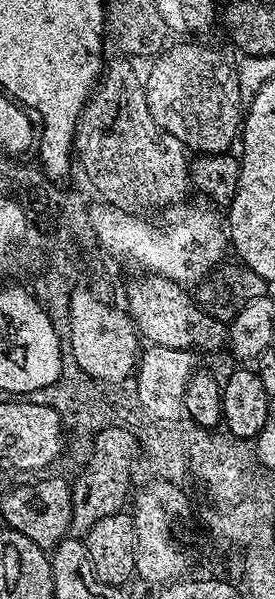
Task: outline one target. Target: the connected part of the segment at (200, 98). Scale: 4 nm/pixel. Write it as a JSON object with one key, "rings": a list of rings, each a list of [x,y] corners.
{"rings":[[[181,39],[178,45],[170,44],[152,58],[149,74],[143,77],[147,111],[151,111],[151,119],[163,127],[175,139],[185,144],[186,150],[194,154],[228,153],[234,148],[243,124],[243,98],[239,87],[237,65],[225,58],[221,49],[213,45],[200,45],[197,39]]]}

